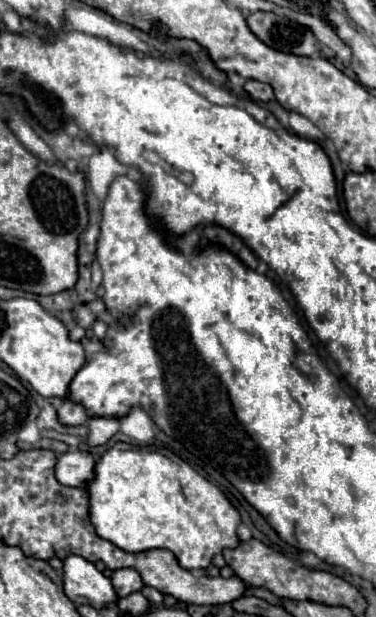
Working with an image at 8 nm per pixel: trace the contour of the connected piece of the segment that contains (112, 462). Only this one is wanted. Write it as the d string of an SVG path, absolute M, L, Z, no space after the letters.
M116 443L108 449L96 463L96 475L88 483L90 491L90 519L96 533L108 539L122 551L148 551L148 549L168 549L176 555L184 569L208 569L212 557L224 549L238 547L238 527L242 517L238 509L228 501L228 497L196 473L186 461L166 449L156 447L126 447L126 443Z

